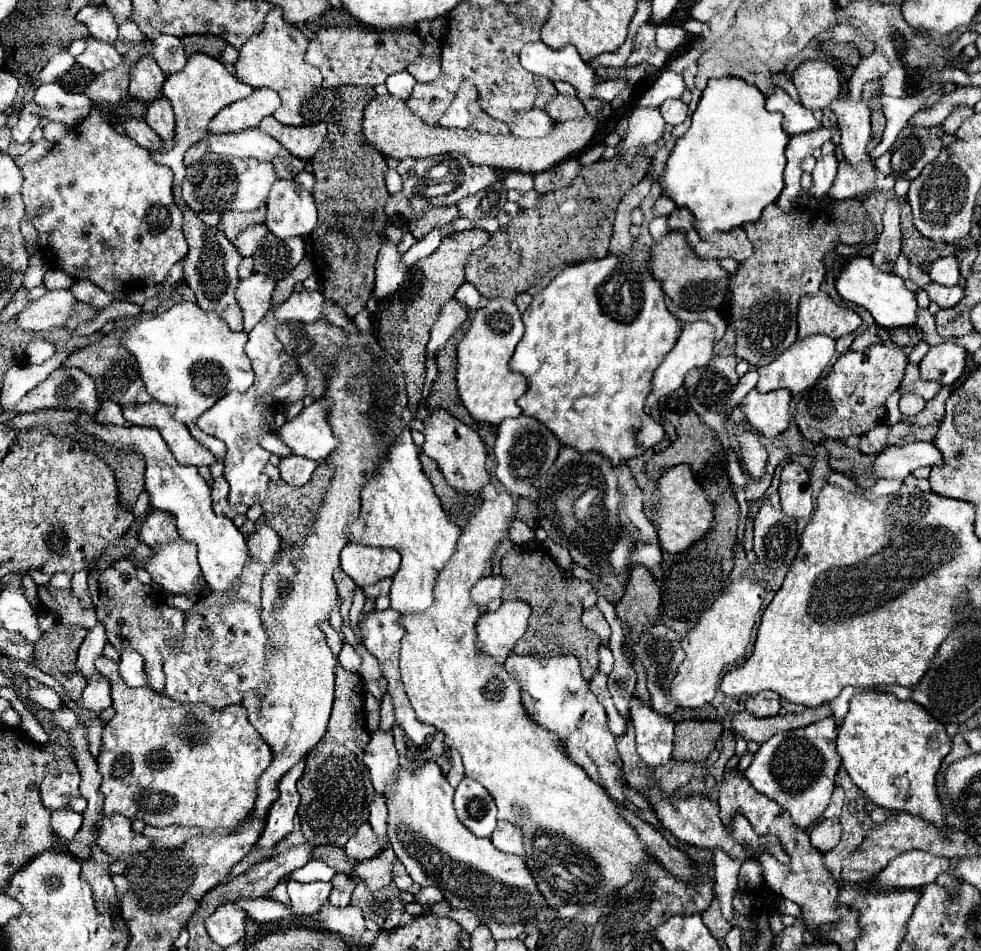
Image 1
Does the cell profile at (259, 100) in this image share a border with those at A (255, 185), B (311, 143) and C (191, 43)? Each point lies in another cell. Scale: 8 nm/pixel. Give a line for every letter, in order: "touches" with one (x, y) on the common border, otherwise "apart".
A: apart
B: touches (264, 117)
C: apart

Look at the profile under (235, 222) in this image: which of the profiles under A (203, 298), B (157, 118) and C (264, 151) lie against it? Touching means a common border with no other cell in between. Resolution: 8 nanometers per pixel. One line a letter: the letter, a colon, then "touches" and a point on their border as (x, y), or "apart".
A: touches (224, 234)
B: apart
C: apart

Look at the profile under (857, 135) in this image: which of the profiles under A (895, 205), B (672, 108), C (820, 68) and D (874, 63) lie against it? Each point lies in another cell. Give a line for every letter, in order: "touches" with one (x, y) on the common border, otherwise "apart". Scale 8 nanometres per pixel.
A: apart
B: apart
C: touches (834, 99)
D: touches (851, 98)

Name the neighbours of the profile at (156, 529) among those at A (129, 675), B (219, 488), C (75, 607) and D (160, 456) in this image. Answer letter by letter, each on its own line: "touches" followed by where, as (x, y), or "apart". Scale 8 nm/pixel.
A: apart
B: apart
C: apart
D: touches (174, 518)

